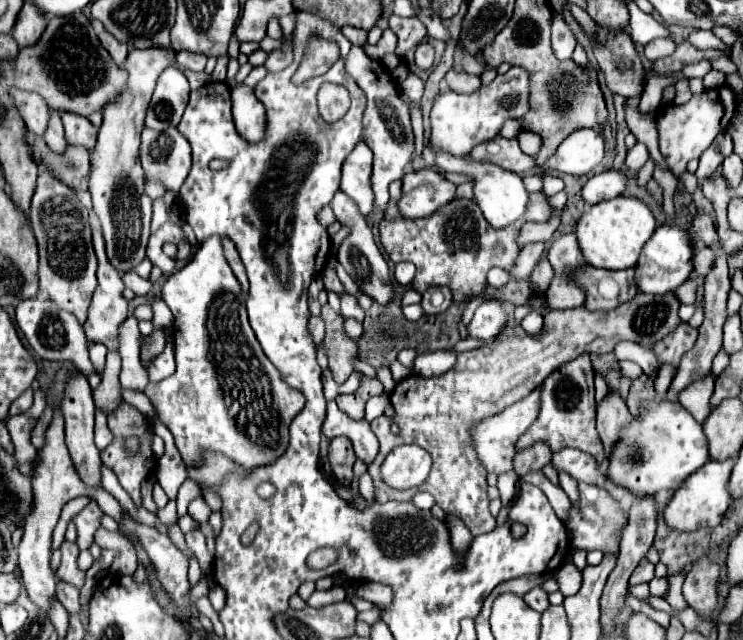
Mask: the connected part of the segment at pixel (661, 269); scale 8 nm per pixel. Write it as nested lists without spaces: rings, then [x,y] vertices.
[[[662,224],[656,228],[654,236],[644,244],[644,250],[640,254],[640,260],[636,264],[636,286],[638,290],[644,290],[648,294],[666,294],[674,292],[680,284],[684,284],[692,270],[694,270],[694,248],[692,238],[686,232],[686,228],[678,224]]]

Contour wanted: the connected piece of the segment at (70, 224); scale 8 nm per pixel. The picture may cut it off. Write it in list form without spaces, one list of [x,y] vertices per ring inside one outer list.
[[[40,170],[36,192],[30,204],[30,224],[40,250],[40,290],[58,308],[74,314],[78,322],[84,324],[88,306],[92,302],[92,292],[96,288],[96,254],[92,248],[88,210],[72,188],[58,184],[58,180],[50,172]]]

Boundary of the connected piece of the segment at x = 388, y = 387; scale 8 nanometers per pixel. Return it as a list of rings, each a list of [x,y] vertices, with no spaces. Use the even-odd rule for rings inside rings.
[[[383,366],[377,370],[376,378],[383,384],[384,390],[388,394],[391,393],[390,391],[392,391],[396,386],[390,370],[386,366]]]

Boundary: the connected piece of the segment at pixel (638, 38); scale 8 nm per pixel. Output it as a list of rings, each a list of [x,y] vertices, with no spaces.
[[[636,4],[630,6],[630,36],[636,44],[648,44],[654,38],[671,37],[670,33],[650,14],[642,12]]]

